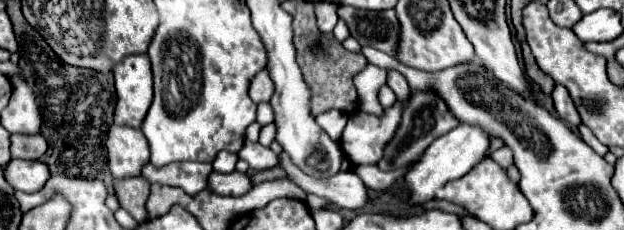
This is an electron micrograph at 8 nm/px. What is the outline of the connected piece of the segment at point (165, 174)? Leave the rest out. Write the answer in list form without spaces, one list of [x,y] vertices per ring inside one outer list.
[[[173,162],[163,168],[155,168],[153,164],[143,166],[143,176],[153,184],[169,184],[179,186],[187,194],[197,194],[207,188],[207,176],[211,172],[211,164],[203,162]]]

